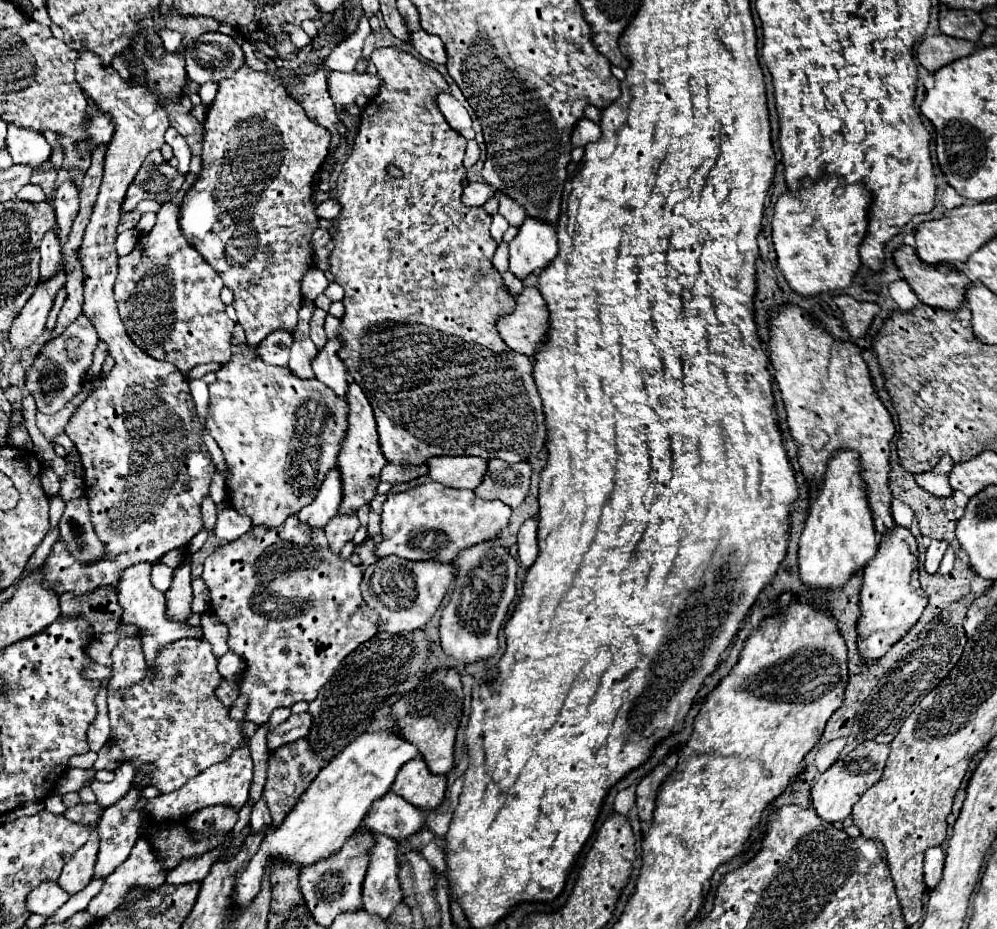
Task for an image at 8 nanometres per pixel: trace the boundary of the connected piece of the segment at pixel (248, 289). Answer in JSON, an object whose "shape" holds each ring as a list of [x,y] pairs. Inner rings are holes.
{"shape":[[[247,64],[233,78],[217,82],[219,90],[203,122],[203,170],[183,198],[179,214],[185,238],[217,270],[225,286],[233,290],[237,324],[243,326],[249,346],[259,344],[275,330],[289,332],[297,326],[297,312],[303,306],[299,278],[313,264],[309,240],[317,228],[317,214],[311,200],[311,184],[327,156],[331,136],[323,126],[307,118],[303,106],[289,92],[293,84],[301,84],[301,76],[293,70],[253,70]]]}

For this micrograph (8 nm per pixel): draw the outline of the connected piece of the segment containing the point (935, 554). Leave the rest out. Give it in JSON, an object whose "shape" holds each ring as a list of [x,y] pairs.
{"shape":[[[933,540],[931,542],[931,546],[927,548],[927,554],[925,554],[925,572],[929,572],[929,574],[935,574],[937,572],[937,568],[939,568],[939,564],[941,564],[941,560],[943,560],[943,556],[945,556],[945,550],[947,550],[947,542],[945,540]]]}

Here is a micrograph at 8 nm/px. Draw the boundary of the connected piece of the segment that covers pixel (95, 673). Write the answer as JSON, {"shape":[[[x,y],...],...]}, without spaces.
{"shape":[[[91,664],[85,670],[85,676],[91,678],[91,680],[103,680],[103,678],[111,676],[111,668],[109,666],[101,666],[101,664]]]}

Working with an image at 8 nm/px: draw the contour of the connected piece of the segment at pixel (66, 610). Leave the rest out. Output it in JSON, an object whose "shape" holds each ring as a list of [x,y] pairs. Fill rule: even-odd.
{"shape":[[[99,586],[91,594],[61,596],[61,614],[83,614],[95,626],[97,634],[115,632],[121,624],[123,608],[117,600],[117,590],[113,586]]]}

